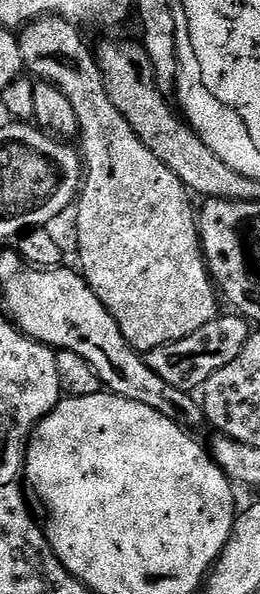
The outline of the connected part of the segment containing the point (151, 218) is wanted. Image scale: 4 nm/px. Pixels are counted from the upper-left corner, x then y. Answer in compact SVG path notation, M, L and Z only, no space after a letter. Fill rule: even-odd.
M42 16L39 20L32 20L30 24L26 25L18 33L21 58L23 59L24 69L28 73L32 72L30 75L36 81L52 84L57 90L61 90L63 97L73 106L75 117L79 123L77 140L78 143L83 143L81 160L85 165L85 179L82 181L77 197L79 217L75 220L75 232L79 235L80 265L78 264L78 267L81 269L83 279L87 281L87 285L93 290L93 294L97 294L97 298L101 298L105 310L109 310L109 314L113 314L113 318L117 322L123 337L131 343L132 348L136 352L146 354L152 352L157 346L165 346L169 342L177 342L181 338L189 338L189 334L201 330L201 326L205 326L210 320L214 320L217 315L217 309L215 309L217 289L212 281L210 272L207 271L207 261L203 255L199 238L197 212L196 209L191 209L192 193L188 192L186 186L179 181L177 174L173 174L173 170L169 170L169 166L165 166L165 162L161 162L161 158L155 157L150 152L149 146L145 146L145 142L141 142L141 138L137 138L137 134L133 134L133 126L129 126L129 122L125 122L125 118L121 118L121 110L117 110L117 106L113 106L113 102L109 102L109 94L105 90L105 82L103 81L99 64L95 61L89 44L87 48L86 42L83 41L83 36L79 32L82 31L76 25L69 20L62 20L59 16Z

